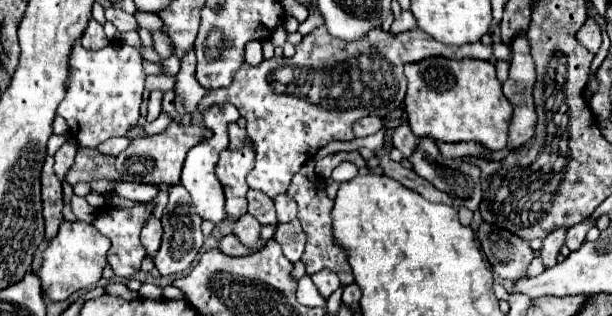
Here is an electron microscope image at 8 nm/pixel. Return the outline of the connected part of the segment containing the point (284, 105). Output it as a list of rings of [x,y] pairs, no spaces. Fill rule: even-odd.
[[[324,26],[312,30],[304,40],[296,46],[296,54],[292,58],[270,58],[260,66],[244,64],[230,86],[210,90],[210,94],[202,100],[198,112],[204,112],[212,104],[230,102],[238,108],[240,116],[246,118],[248,136],[256,144],[256,164],[248,174],[248,186],[260,190],[274,198],[276,194],[284,194],[292,176],[304,166],[306,160],[314,158],[316,152],[332,140],[352,140],[352,124],[364,116],[388,116],[398,106],[402,106],[406,96],[406,76],[404,64],[420,62],[430,56],[442,56],[450,60],[460,58],[478,58],[490,60],[492,48],[480,44],[464,44],[460,48],[452,48],[432,40],[420,28],[412,28],[400,34],[384,32],[380,26],[374,28],[364,40],[336,40]],[[360,54],[368,54],[366,70],[360,68]],[[280,68],[294,70],[290,84],[282,84],[274,78],[274,72]],[[324,72],[324,88],[312,100],[312,74]]]

